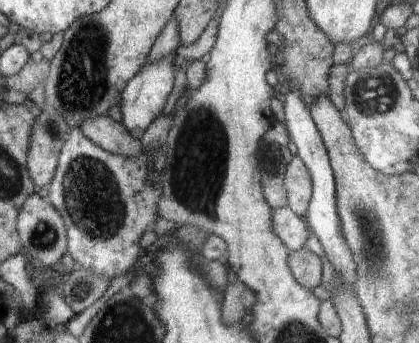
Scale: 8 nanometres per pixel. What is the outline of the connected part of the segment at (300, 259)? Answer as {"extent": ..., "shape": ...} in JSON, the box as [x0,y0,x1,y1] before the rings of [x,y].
{"extent":[287,250,322,288],"shape":[[[288,250],[287,265],[289,271],[304,288],[314,288],[321,285],[322,261],[319,254],[302,250]]]}

